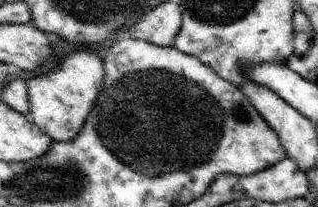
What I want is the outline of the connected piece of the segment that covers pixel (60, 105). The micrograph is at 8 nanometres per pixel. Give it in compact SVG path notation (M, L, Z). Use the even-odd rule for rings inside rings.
M77 49L61 58L61 63L47 74L35 76L26 81L29 116L35 125L44 131L53 142L74 140L81 131L97 96L103 89L105 68L95 51Z

